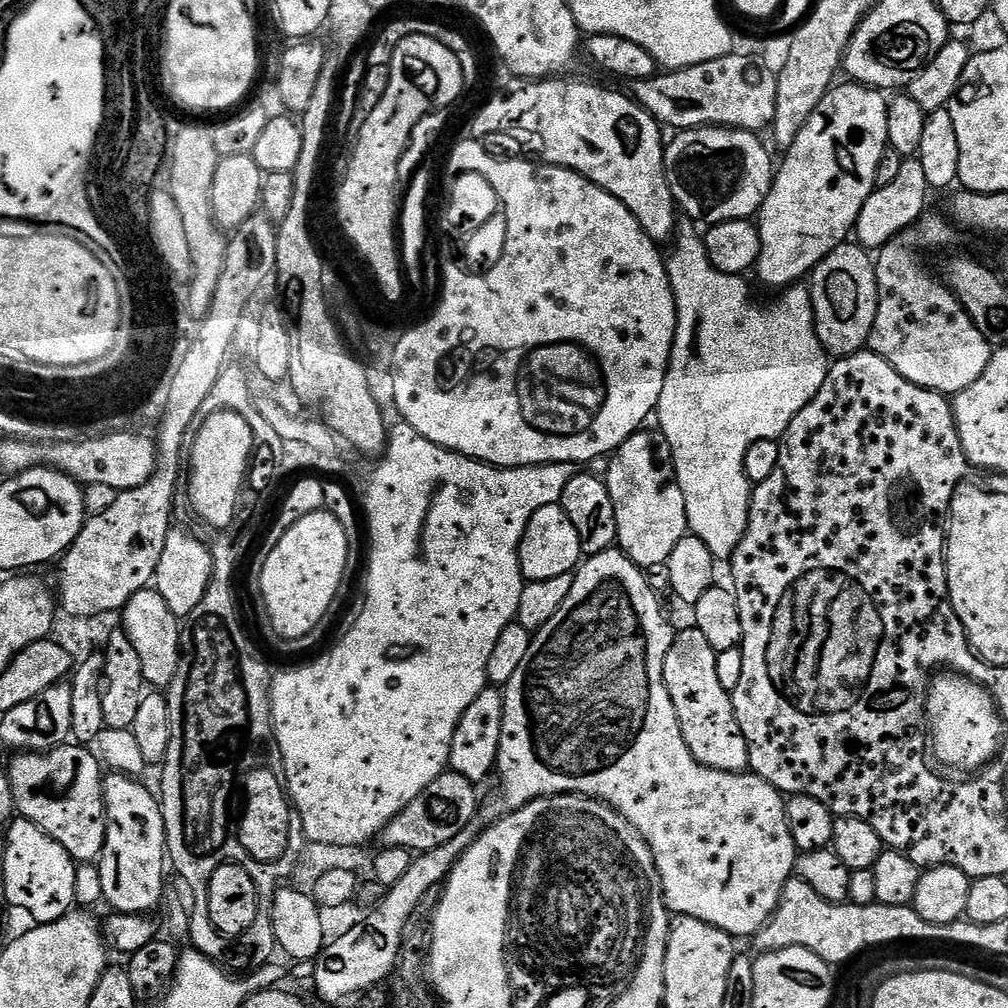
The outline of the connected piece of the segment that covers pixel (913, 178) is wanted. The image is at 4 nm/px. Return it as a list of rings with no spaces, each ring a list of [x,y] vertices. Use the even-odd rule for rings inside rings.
[[[905,158],[900,173],[887,186],[876,187],[870,198],[866,198],[866,206],[862,206],[856,219],[855,243],[869,250],[885,248],[890,241],[895,240],[900,233],[911,228],[925,215],[924,203],[927,202],[928,195],[930,189],[926,182],[926,174],[922,171],[922,162],[918,158]]]

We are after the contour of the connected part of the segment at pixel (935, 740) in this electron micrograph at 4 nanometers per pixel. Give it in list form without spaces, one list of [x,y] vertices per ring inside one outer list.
[[[951,670],[940,674],[928,685],[926,693],[926,724],[930,729],[930,752],[948,768],[961,768],[961,773],[972,774],[991,762],[1002,747],[1000,739],[1004,736],[1004,724],[1000,721],[1001,709],[996,707],[992,693],[967,676],[961,676]]]

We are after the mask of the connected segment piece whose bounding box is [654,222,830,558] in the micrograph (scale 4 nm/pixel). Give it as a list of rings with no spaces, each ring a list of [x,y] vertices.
[[[684,222],[679,225],[674,237],[674,243],[671,245],[671,247],[673,246],[672,257],[669,255],[666,260],[668,281],[672,287],[672,297],[676,299],[676,337],[670,354],[666,382],[662,382],[662,394],[658,398],[654,420],[660,423],[657,424],[658,431],[664,435],[666,442],[672,447],[672,461],[676,471],[676,481],[682,490],[682,498],[686,498],[686,518],[688,519],[689,533],[702,542],[706,542],[712,556],[728,558],[731,557],[732,551],[738,546],[738,542],[742,542],[744,531],[748,525],[748,515],[750,514],[753,485],[748,483],[744,473],[746,450],[750,446],[754,446],[754,442],[762,442],[763,440],[779,441],[790,426],[794,414],[798,414],[798,410],[802,410],[802,406],[806,406],[812,401],[814,394],[818,394],[818,390],[822,390],[830,367],[830,357],[825,352],[816,333],[816,315],[812,305],[812,294],[803,283],[794,284],[790,288],[783,289],[777,295],[780,297],[777,298],[776,304],[770,305],[769,308],[764,304],[759,304],[758,301],[752,300],[752,292],[748,289],[748,284],[744,281],[747,279],[743,275],[726,274],[712,265],[710,258],[706,254],[703,235],[697,232],[696,236],[696,228],[697,225],[692,222]]]

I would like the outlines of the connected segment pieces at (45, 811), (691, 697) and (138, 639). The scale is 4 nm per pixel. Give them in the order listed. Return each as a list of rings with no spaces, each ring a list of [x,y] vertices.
[[[65,742],[48,752],[22,752],[13,755],[8,768],[7,787],[12,789],[16,812],[34,822],[54,838],[77,862],[96,862],[106,842],[104,777],[97,753],[91,747]]]
[[[688,626],[685,632],[677,631],[672,638],[672,645],[666,654],[664,663],[664,685],[670,694],[670,702],[674,702],[674,710],[678,714],[678,722],[682,730],[682,738],[686,738],[686,746],[690,754],[699,764],[705,764],[708,768],[722,770],[723,772],[747,772],[748,747],[746,738],[738,726],[738,718],[734,714],[734,706],[730,693],[718,682],[718,662],[716,651],[706,642],[702,630],[694,626]]]
[[[149,586],[134,598],[122,610],[122,630],[130,638],[134,650],[138,650],[138,658],[142,658],[142,674],[145,685],[156,690],[166,690],[172,684],[174,674],[178,674],[181,658],[181,621],[166,606],[166,598],[158,594],[155,587]]]

